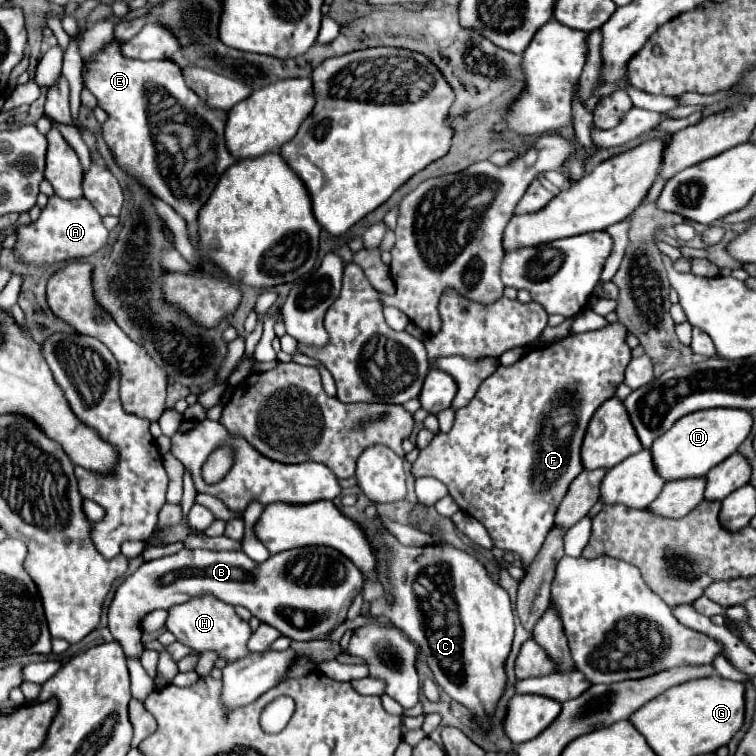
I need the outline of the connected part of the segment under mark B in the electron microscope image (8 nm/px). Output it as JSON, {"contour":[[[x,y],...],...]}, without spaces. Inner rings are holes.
{"contour":[[[313,546],[313,548],[295,548],[287,552],[273,554],[267,562],[255,562],[245,552],[213,552],[213,550],[179,550],[177,554],[163,556],[159,560],[151,560],[139,566],[139,570],[127,576],[121,586],[115,590],[115,598],[109,606],[109,628],[113,638],[123,646],[127,656],[141,656],[141,620],[157,610],[157,608],[171,608],[173,604],[187,602],[199,594],[213,594],[227,604],[241,604],[245,606],[255,618],[261,622],[277,628],[283,636],[291,640],[321,640],[327,638],[341,622],[347,618],[347,610],[355,596],[363,590],[363,574],[353,566],[349,558],[333,548]],[[295,614],[313,614],[315,624],[297,624]]]}

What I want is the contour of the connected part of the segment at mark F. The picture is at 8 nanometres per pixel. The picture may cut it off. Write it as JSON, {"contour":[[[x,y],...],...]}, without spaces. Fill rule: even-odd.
{"contour":[[[615,322],[615,324],[607,324],[605,328],[601,330],[593,330],[593,332],[583,332],[583,334],[575,334],[575,336],[567,336],[559,342],[553,342],[551,346],[547,348],[535,348],[531,352],[527,352],[521,360],[517,360],[513,366],[499,366],[495,370],[493,376],[489,376],[481,388],[477,390],[477,396],[465,406],[465,408],[459,408],[457,410],[457,418],[455,418],[455,424],[453,428],[447,432],[447,434],[437,434],[431,444],[427,448],[423,448],[417,456],[417,460],[413,462],[411,466],[411,474],[413,478],[421,478],[421,476],[433,476],[437,480],[441,480],[447,488],[449,488],[449,494],[453,496],[453,500],[461,506],[461,510],[473,518],[477,518],[489,532],[493,544],[497,548],[503,548],[503,550],[509,550],[509,552],[515,552],[521,556],[521,562],[523,562],[523,568],[527,570],[529,564],[533,562],[533,558],[537,556],[539,548],[543,546],[543,540],[547,536],[547,532],[553,528],[555,524],[555,512],[563,500],[563,496],[567,494],[567,488],[571,484],[571,480],[575,480],[577,474],[581,474],[583,470],[583,464],[581,464],[581,444],[583,444],[583,436],[585,436],[585,430],[587,430],[587,424],[593,416],[593,412],[605,402],[609,400],[611,396],[615,396],[615,390],[617,386],[623,382],[623,374],[625,374],[625,368],[631,360],[631,348],[627,346],[627,328],[621,324],[621,322]]]}

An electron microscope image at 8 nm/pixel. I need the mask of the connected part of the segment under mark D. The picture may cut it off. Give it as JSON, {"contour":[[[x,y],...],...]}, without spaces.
{"contour":[[[711,408],[683,416],[681,420],[677,420],[677,424],[673,424],[669,432],[659,436],[651,446],[657,472],[665,480],[705,476],[713,466],[717,466],[719,462],[737,452],[737,448],[749,436],[751,426],[751,412],[737,408]]]}

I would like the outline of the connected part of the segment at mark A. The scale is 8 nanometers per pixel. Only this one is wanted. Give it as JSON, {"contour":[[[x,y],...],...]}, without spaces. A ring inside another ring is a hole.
{"contour":[[[51,196],[39,220],[27,226],[19,226],[17,236],[19,238],[15,244],[15,252],[23,262],[55,264],[55,262],[65,262],[71,258],[85,258],[97,252],[99,248],[105,246],[109,232],[103,226],[101,216],[95,212],[93,204],[89,204],[89,200],[85,198],[61,200],[59,196]]]}

